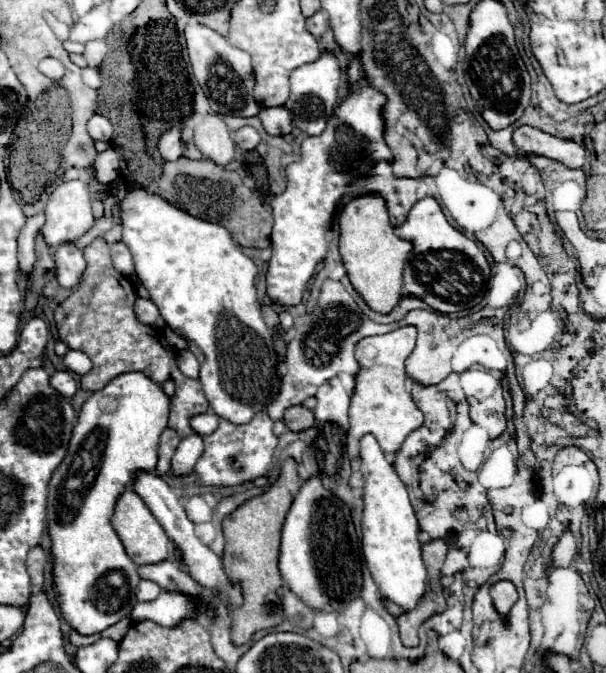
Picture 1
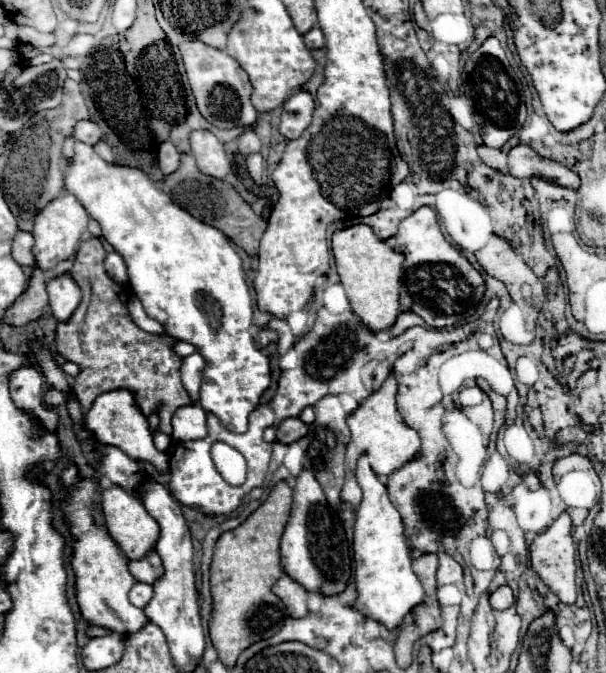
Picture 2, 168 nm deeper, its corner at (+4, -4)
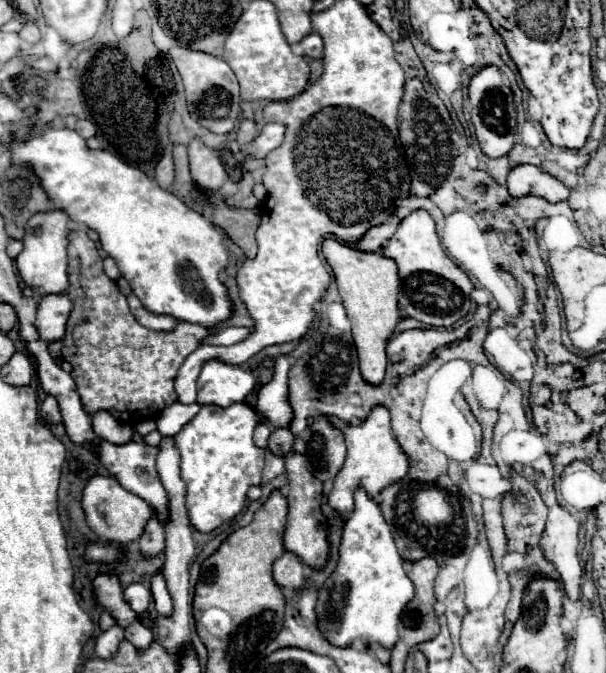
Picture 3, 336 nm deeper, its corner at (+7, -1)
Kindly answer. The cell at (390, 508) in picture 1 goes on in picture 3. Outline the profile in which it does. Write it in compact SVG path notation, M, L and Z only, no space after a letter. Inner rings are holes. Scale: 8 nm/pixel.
M365 488L355 490L355 510L351 512L349 520L345 522L343 528L343 540L339 548L339 562L331 578L327 580L325 588L319 592L319 602L317 602L317 616L321 630L325 632L327 640L337 646L345 646L351 642L379 642L387 648L393 648L397 642L397 624L399 624L399 614L405 608L409 600L413 600L415 586L409 580L407 572L403 570L403 558L397 552L395 540L391 536L391 528L385 522L379 504L365 492Z

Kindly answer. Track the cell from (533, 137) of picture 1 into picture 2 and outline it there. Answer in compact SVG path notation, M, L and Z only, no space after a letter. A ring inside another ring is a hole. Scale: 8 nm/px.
M518 145L518 147L510 149L510 153L508 153L508 171L516 179L540 177L540 179L558 183L558 185L574 189L574 191L580 187L580 179L574 171L570 171L568 167L564 167L564 165L552 161L552 159L540 157L528 145Z

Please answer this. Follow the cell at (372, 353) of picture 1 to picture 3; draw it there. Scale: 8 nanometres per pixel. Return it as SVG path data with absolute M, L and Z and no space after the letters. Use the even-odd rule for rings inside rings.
M381 404L373 406L369 416L357 426L351 426L343 420L339 420L339 422L341 422L341 432L345 434L347 458L345 458L341 472L335 478L333 492L329 494L329 504L341 516L347 516L353 510L353 492L357 486L363 484L363 488L369 492L369 496L375 496L379 490L383 490L385 486L389 486L393 482L399 482L409 472L409 456L401 448L401 444L395 440L391 422L389 422L389 410Z

